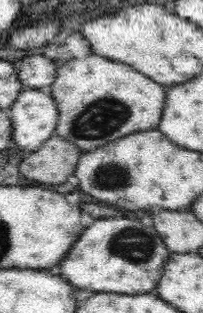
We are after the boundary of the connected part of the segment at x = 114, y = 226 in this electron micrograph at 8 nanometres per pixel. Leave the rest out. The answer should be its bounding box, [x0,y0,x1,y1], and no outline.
[54,217,170,294]

